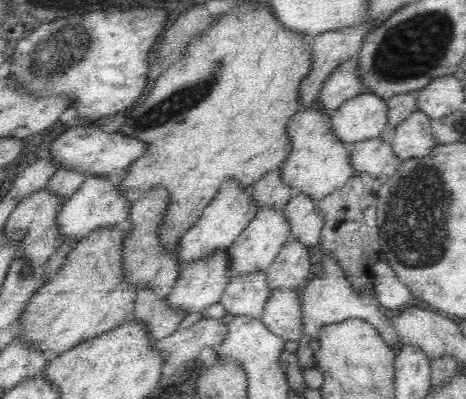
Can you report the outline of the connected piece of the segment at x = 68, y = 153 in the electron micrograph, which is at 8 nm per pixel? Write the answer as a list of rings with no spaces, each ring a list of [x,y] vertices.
[[[91,122],[88,125],[84,123],[84,125],[67,128],[51,141],[49,149],[49,154],[57,162],[57,170],[71,168],[71,170],[83,170],[85,175],[109,176],[114,171],[128,167],[133,161],[139,159],[147,149],[147,142],[127,136],[117,130],[113,133],[106,133],[101,126],[95,126]]]

